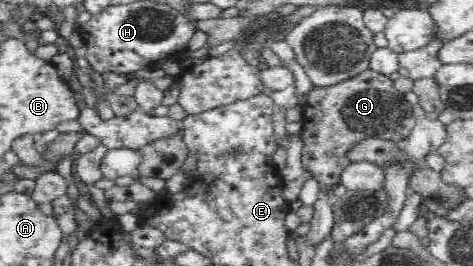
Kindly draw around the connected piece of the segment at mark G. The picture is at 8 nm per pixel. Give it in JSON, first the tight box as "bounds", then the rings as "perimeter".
{"bounds":[301,69,419,188],"perimeter":[[[369,69],[363,71],[359,77],[343,81],[339,85],[327,89],[313,89],[309,94],[308,106],[303,118],[306,122],[301,132],[303,142],[302,165],[305,172],[311,174],[309,179],[316,180],[334,188],[339,182],[340,174],[350,165],[347,151],[355,144],[369,138],[386,139],[389,141],[404,142],[411,133],[419,118],[414,115],[411,103],[406,101],[406,94],[397,91],[394,82],[389,76],[382,75]]]}

